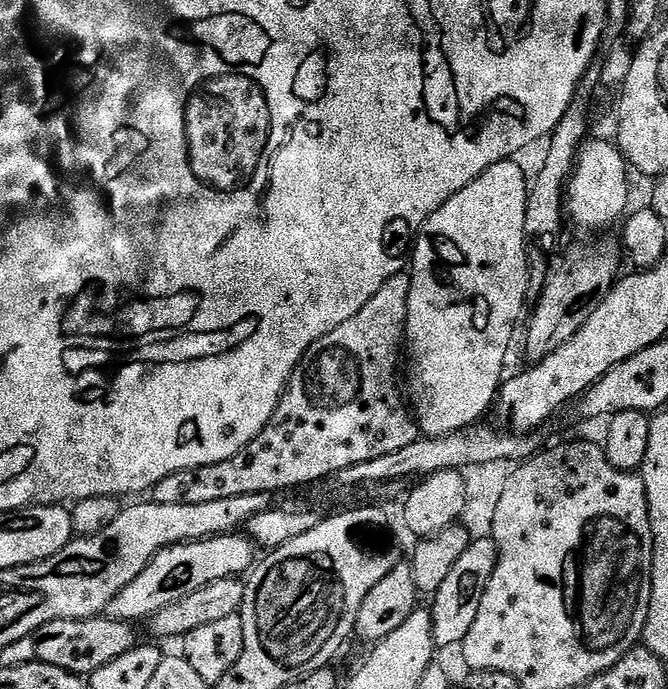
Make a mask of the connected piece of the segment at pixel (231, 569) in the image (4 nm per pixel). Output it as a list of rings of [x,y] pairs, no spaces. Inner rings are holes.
[[[244,534],[190,540],[187,544],[164,548],[149,562],[146,570],[142,570],[142,574],[138,574],[138,578],[134,578],[134,582],[130,582],[114,602],[110,602],[106,615],[110,620],[147,621],[148,617],[162,610],[162,606],[170,606],[170,602],[178,602],[178,598],[186,598],[186,594],[194,594],[194,590],[218,582],[218,578],[243,577],[257,563],[256,552],[257,545]]]

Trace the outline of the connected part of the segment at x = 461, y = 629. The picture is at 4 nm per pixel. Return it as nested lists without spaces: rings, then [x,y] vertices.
[[[473,539],[469,543],[466,554],[458,558],[454,570],[450,570],[446,582],[431,597],[432,633],[437,649],[454,643],[464,643],[466,634],[470,634],[470,626],[474,626],[474,618],[478,615],[478,606],[482,606],[482,594],[486,594],[486,586],[496,569],[496,541]]]

